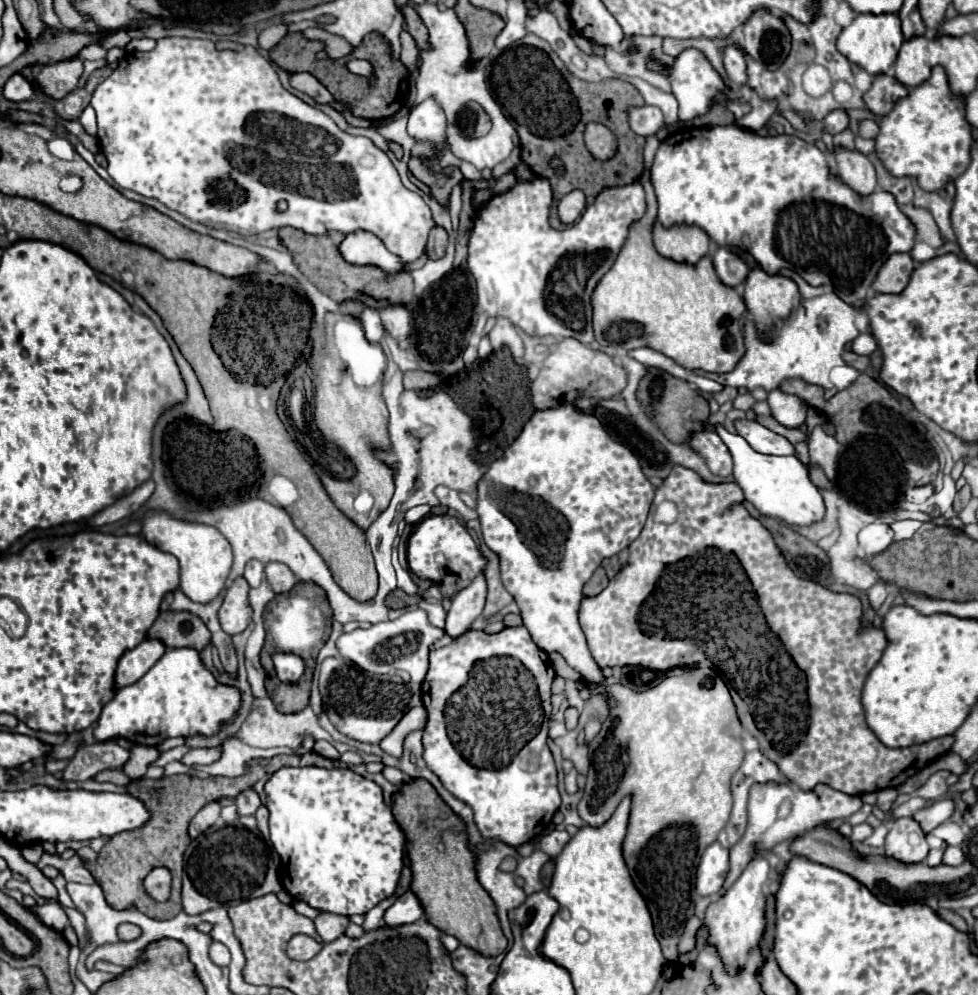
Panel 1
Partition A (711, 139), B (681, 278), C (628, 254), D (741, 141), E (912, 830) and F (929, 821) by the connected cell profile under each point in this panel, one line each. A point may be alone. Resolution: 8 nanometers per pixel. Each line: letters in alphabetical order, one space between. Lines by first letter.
A D
B C
E
F

